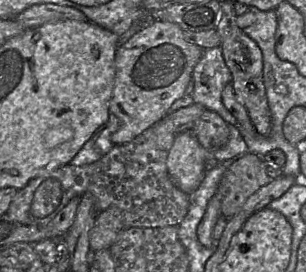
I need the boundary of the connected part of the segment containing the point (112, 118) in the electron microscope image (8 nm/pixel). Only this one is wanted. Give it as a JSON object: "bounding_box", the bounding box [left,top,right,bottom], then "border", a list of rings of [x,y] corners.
{"bounding_box":[70,113,120,166],"border":[[[109,113],[108,122],[94,132],[92,137],[75,155],[70,164],[84,166],[101,159],[114,147],[111,136],[120,128],[120,126],[120,119],[113,113]]]}

